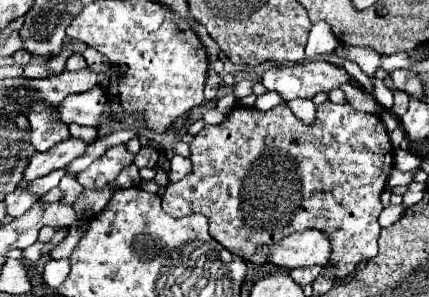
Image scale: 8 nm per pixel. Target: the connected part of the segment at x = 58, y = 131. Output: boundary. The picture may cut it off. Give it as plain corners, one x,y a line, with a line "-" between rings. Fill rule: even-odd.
53,107
45,109
45,113
31,113
29,127
31,127
31,145
35,147
35,151
47,151
59,141
69,139
69,129
67,125
61,125
61,121
55,121

